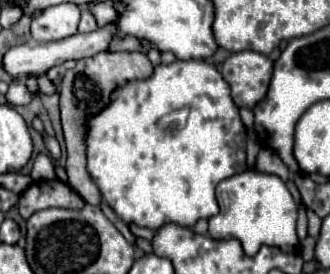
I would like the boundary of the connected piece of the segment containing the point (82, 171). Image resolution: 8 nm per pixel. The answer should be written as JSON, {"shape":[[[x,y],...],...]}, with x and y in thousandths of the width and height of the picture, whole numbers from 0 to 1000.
{"shape":[[[312,186],[312,193],[294,193],[282,208],[233,223],[233,245],[209,252],[197,266],[197,281],[185,288],[179,347],[185,347],[185,449],[191,449],[191,485],[197,485],[197,529],[203,529],[203,595],[197,595],[203,668],[209,668],[209,682],[221,682],[245,712],[245,726],[258,741],[276,741],[276,748],[306,741],[306,704],[264,624],[258,500],[270,478],[264,471],[270,427],[306,412],[306,398],[318,398],[318,383],[330,383],[342,325],[355,325],[391,296],[445,288],[445,281],[458,281],[458,266],[464,266],[464,237],[439,193]]]}

